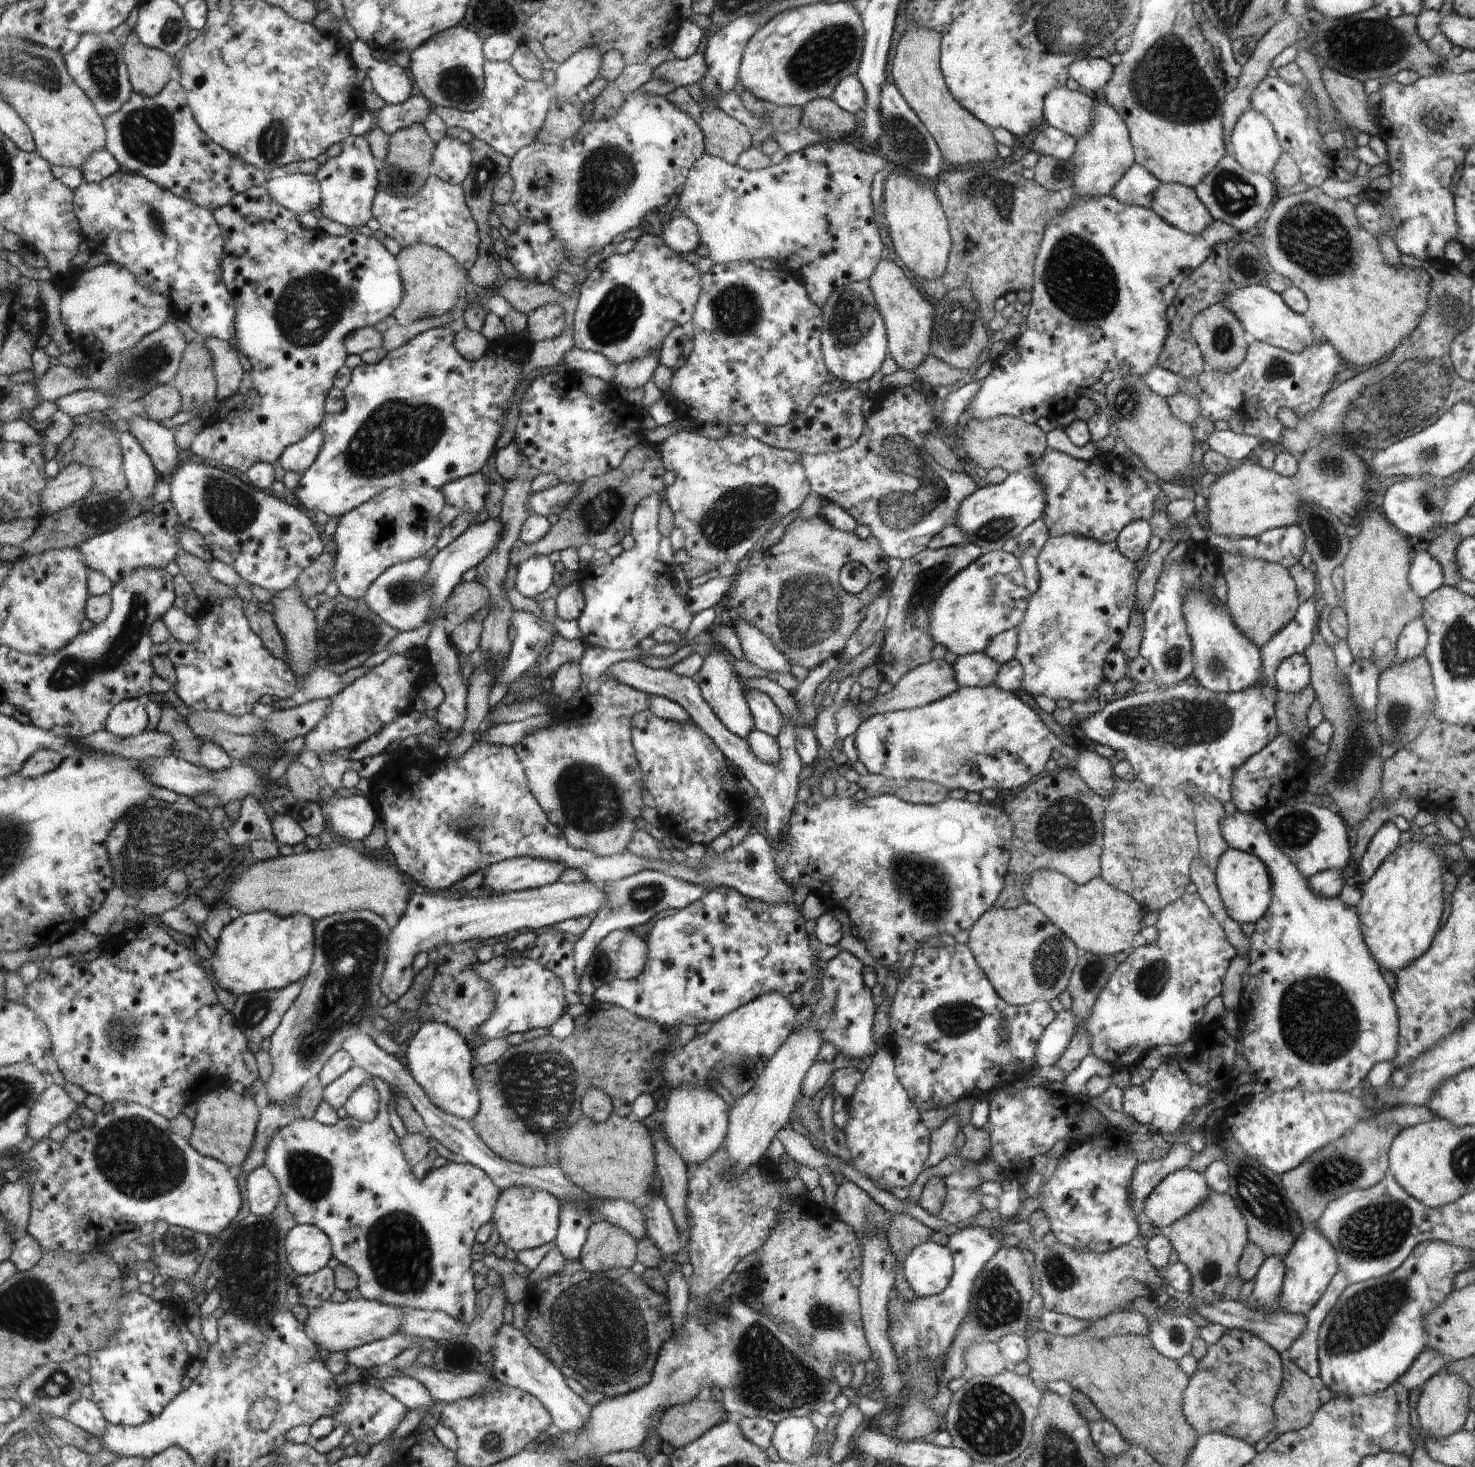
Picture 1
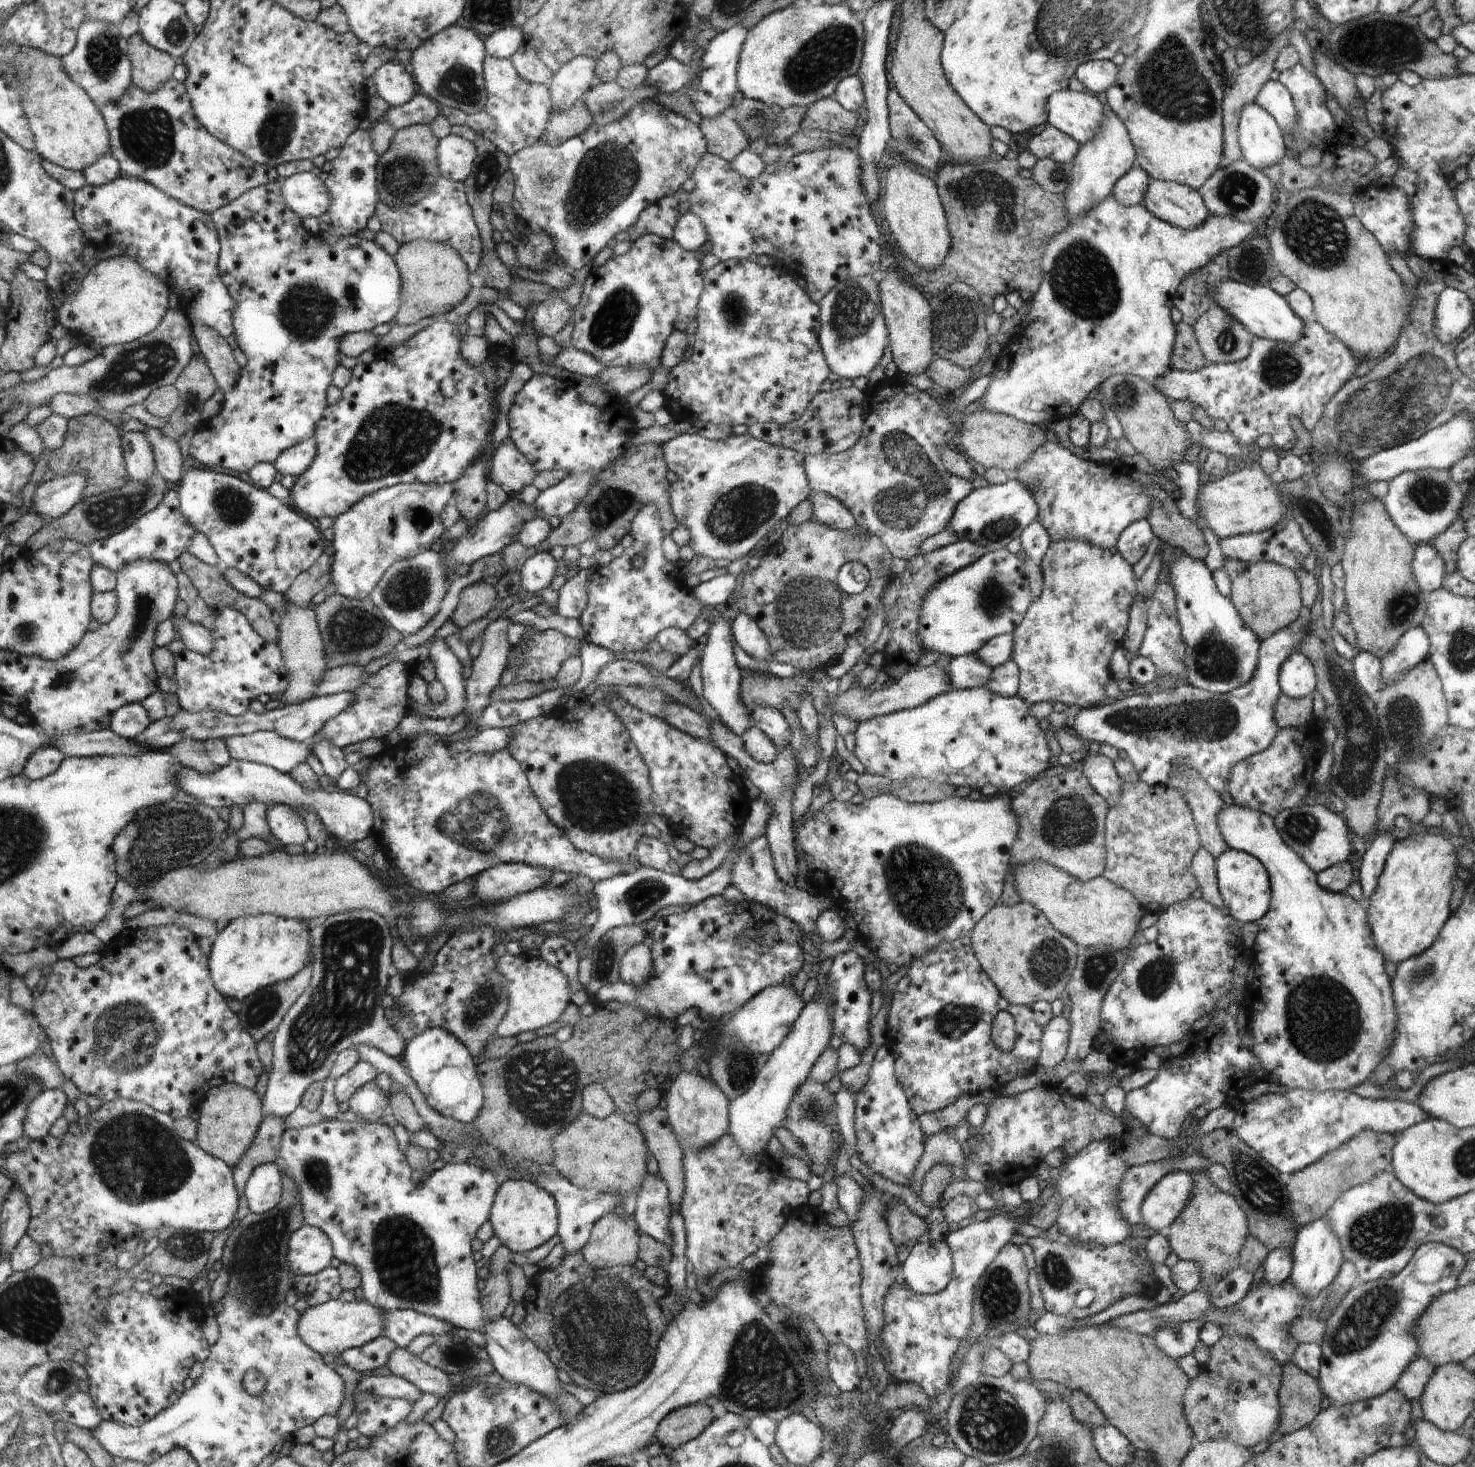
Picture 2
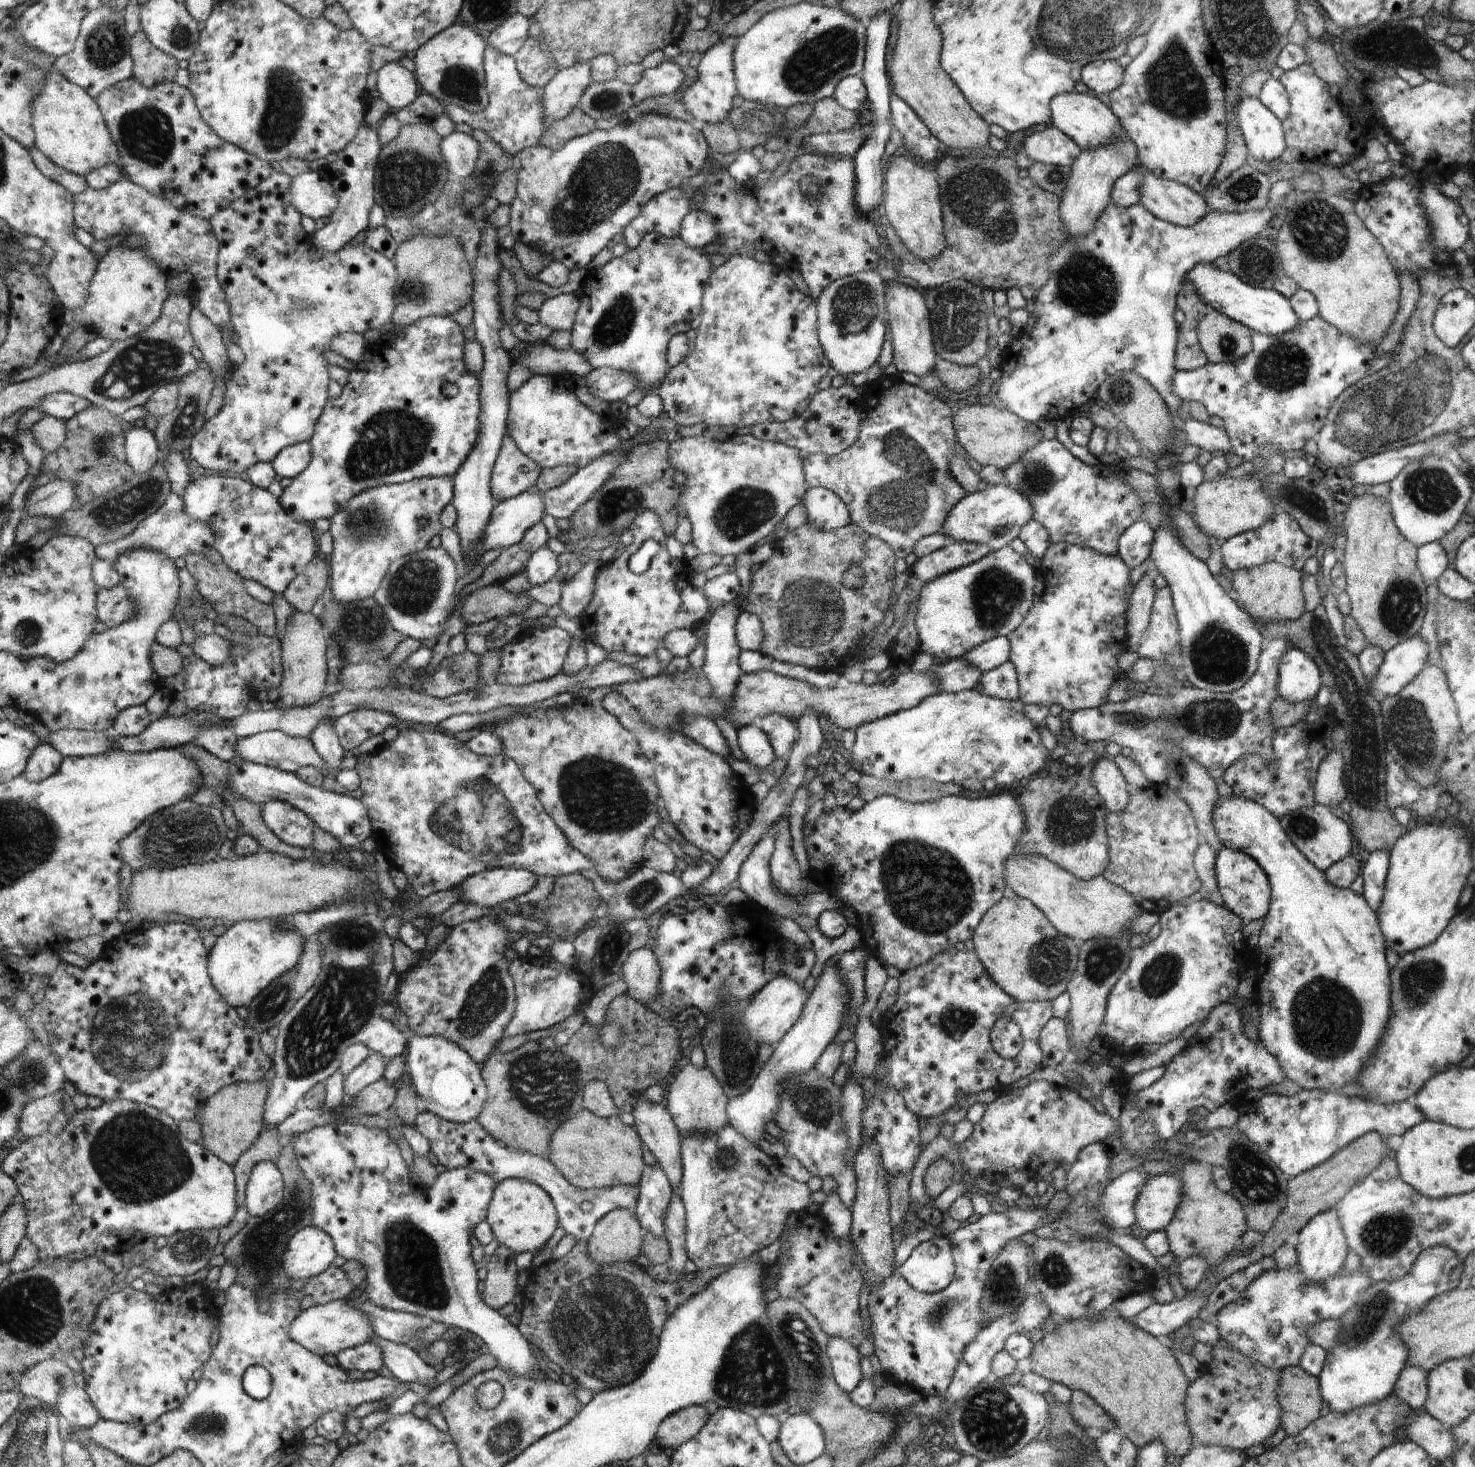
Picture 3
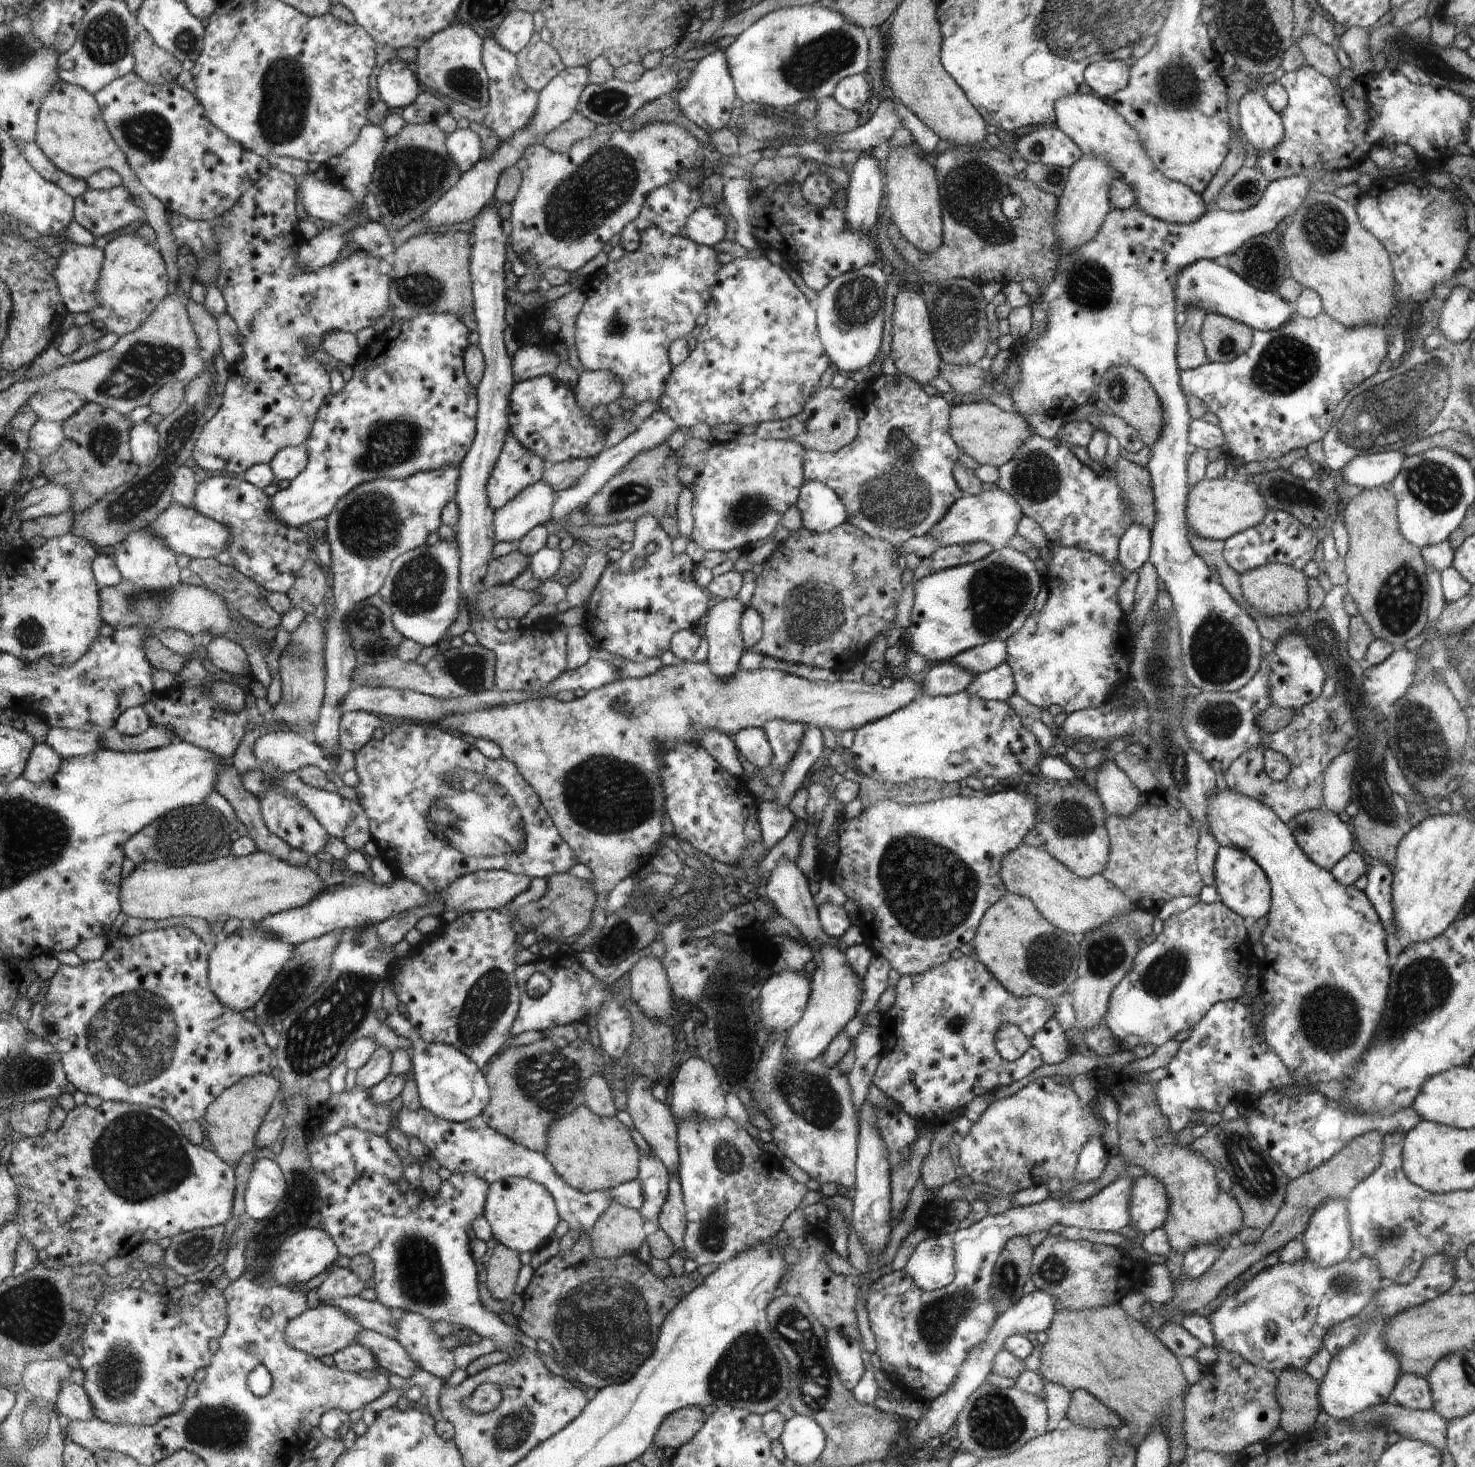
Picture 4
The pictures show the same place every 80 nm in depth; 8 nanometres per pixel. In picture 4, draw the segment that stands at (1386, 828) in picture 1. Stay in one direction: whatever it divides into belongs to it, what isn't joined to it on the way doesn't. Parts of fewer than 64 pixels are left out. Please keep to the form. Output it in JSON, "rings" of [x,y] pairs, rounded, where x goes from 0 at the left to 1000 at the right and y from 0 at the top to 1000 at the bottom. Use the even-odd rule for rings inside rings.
{"rings":[[[931,587],[929,590],[929,593],[927,593],[927,603],[925,608],[930,616],[938,634],[940,637],[946,637],[947,631],[943,605],[944,602],[944,592],[940,590],[937,587]]]}

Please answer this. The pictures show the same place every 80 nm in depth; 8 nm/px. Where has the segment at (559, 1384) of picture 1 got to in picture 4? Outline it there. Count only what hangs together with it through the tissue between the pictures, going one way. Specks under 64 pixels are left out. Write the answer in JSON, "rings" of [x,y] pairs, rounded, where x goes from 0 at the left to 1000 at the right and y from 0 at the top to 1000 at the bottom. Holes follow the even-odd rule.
{"rings":[[[240,768],[209,778],[208,786],[214,801],[218,817],[218,832],[219,838],[225,843],[231,855],[236,857],[252,856],[254,864],[256,885],[262,892],[285,895],[293,902],[301,900],[317,905],[326,912],[334,913],[338,919],[351,924],[348,915],[351,911],[338,896],[328,892],[324,886],[323,864],[317,851],[316,837],[328,828],[332,808],[321,800],[306,800],[298,808],[298,813],[292,816],[287,810],[278,810],[274,803],[274,791],[270,789],[262,775],[249,772]]]}

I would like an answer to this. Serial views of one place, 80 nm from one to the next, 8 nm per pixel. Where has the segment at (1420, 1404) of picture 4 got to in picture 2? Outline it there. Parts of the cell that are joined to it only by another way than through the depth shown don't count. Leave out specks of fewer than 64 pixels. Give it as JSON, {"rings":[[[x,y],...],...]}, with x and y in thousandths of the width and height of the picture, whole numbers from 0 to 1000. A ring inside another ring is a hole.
{"rings":[[[960,925],[949,937],[945,945],[956,956],[963,954],[966,947],[966,943],[969,938],[971,938],[973,933],[968,926]]]}

